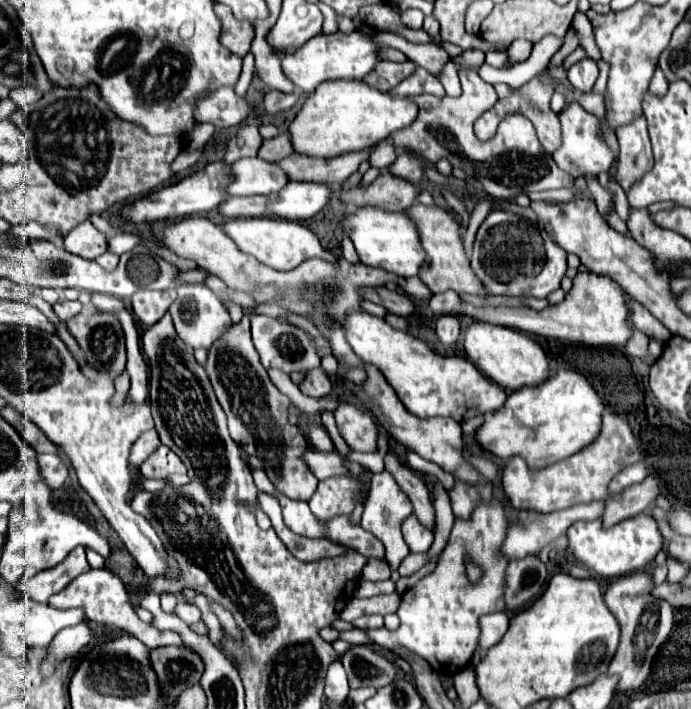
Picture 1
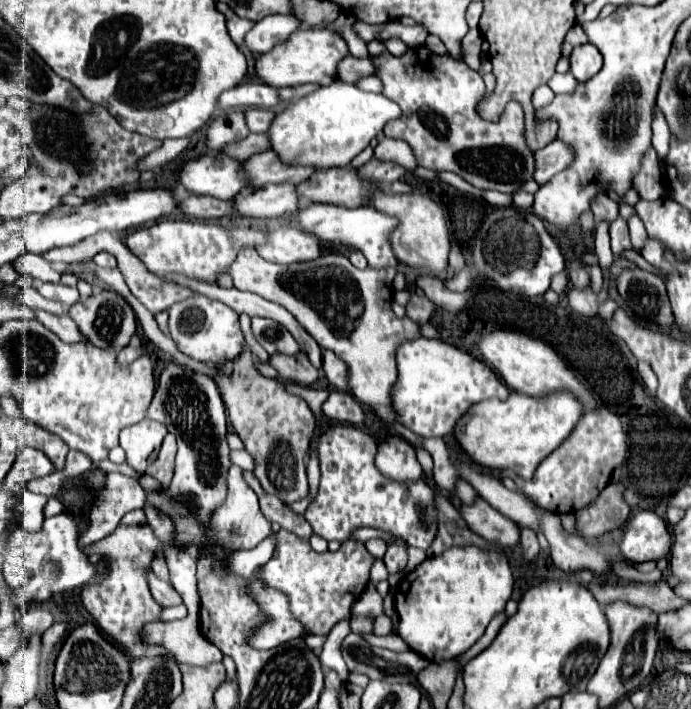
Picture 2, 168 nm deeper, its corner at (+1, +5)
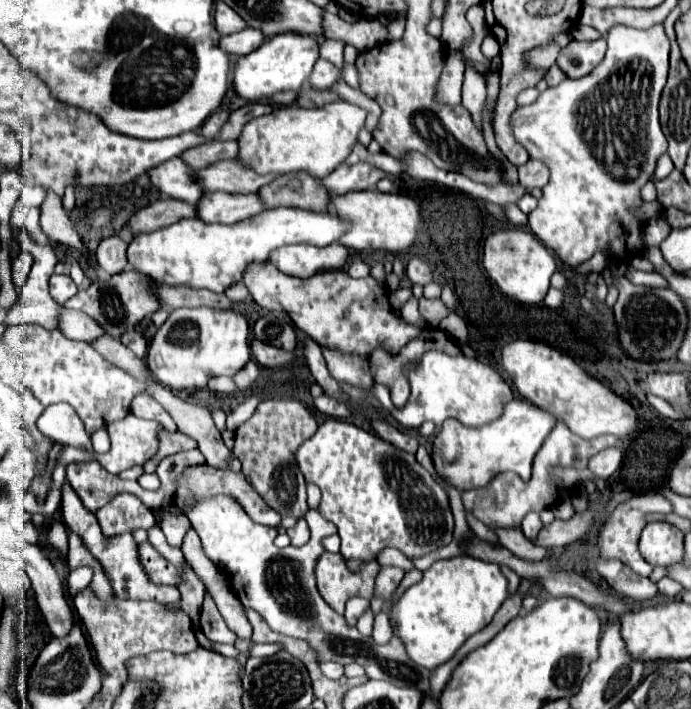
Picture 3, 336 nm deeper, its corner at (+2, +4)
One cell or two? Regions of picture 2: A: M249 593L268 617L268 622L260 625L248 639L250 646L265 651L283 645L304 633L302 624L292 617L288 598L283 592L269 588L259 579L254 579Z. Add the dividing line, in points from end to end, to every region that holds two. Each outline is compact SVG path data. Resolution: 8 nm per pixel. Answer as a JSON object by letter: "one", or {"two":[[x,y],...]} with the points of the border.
{"A":"one"}

